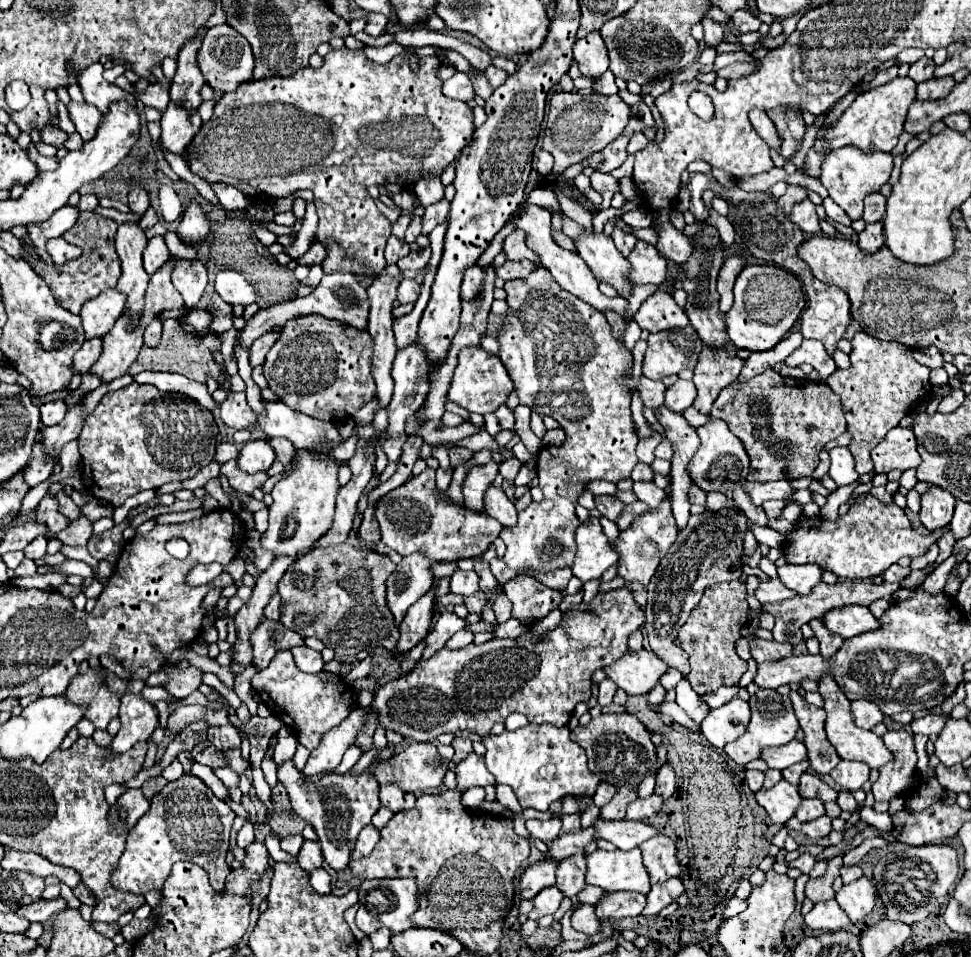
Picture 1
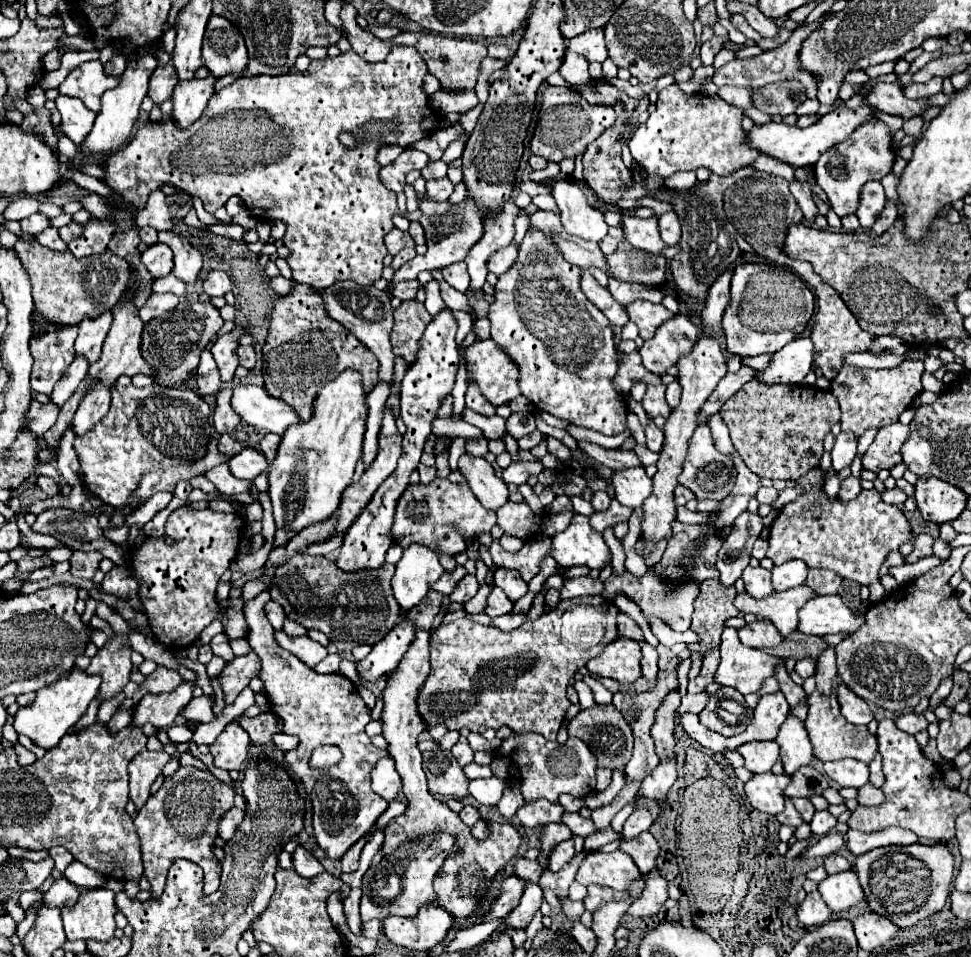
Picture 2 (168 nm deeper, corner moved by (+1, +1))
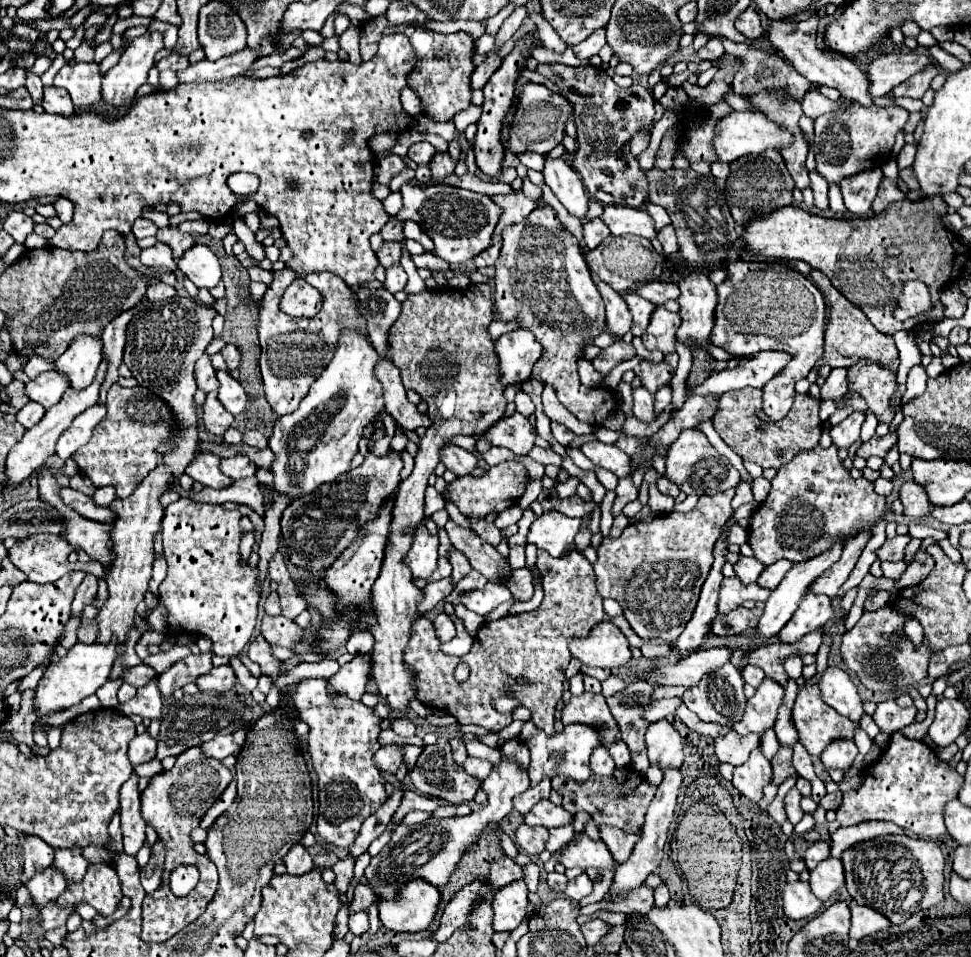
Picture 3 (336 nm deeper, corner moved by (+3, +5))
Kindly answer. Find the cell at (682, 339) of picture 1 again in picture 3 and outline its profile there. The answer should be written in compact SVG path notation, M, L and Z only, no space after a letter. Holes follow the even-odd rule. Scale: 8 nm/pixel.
M657 307L649 321L647 331L643 333L643 343L649 351L661 349L663 353L675 351L675 333L681 325L679 313L671 313L665 307Z

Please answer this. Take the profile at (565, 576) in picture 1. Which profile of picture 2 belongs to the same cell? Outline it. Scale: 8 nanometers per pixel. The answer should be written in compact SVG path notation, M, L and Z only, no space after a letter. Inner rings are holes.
M541 535L533 543L527 541L521 551L509 553L505 551L499 541L493 541L489 549L495 567L505 567L505 569L517 569L525 581L531 581L539 573L539 565L543 557L551 555L551 537Z

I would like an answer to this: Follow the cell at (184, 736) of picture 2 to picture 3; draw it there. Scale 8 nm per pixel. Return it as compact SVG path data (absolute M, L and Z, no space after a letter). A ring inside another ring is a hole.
M153 677L153 681L149 681L149 685L145 685L143 689L139 689L133 699L129 699L127 703L121 703L119 711L123 715L141 715L149 719L161 719L161 707L163 707L161 691L157 689L157 677Z

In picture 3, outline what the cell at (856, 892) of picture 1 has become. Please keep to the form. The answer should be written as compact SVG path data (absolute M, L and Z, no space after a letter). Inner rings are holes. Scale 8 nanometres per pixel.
M827 857L825 861L821 861L813 871L809 871L809 875L809 887L821 901L827 901L837 889L845 885L843 863L835 857Z

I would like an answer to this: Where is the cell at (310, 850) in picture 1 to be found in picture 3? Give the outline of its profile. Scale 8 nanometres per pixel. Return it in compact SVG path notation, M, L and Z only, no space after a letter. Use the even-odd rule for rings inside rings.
M293 845L293 849L289 849L289 853L283 857L283 863L289 875L305 875L315 867L311 855L303 845Z

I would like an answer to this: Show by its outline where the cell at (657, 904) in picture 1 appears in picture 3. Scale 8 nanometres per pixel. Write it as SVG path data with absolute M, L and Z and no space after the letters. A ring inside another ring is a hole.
M641 885L621 901L599 901L595 905L581 907L581 917L589 917L597 909L617 911L617 913L647 913L651 907L653 907L653 889Z

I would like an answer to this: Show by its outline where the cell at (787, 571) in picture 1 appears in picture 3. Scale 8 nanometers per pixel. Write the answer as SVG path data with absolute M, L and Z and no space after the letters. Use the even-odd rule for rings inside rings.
M781 559L781 561L777 561L777 563L769 565L769 567L765 567L763 573L761 573L759 579L757 579L757 585L765 587L765 589L775 589L791 567L793 567L793 563L787 561L787 559Z

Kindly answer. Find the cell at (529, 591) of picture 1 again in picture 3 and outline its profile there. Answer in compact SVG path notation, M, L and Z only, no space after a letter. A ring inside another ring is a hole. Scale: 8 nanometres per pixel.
M451 519L447 521L445 529L449 533L453 547L459 549L469 559L471 567L477 569L479 573L483 573L489 581L501 583L501 575L511 571L509 565L505 563L505 557L501 557L493 545L481 541L481 537L477 533L473 533L471 529L461 527L461 525L453 523Z

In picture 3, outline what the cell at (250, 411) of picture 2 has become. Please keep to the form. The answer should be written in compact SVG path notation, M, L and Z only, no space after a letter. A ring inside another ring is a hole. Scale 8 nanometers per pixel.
M219 369L217 371L217 381L219 381L219 401L221 405L231 413L231 415L239 415L243 413L243 409L247 407L249 399L245 395L245 389L241 387L241 383L237 379L233 379L227 371Z

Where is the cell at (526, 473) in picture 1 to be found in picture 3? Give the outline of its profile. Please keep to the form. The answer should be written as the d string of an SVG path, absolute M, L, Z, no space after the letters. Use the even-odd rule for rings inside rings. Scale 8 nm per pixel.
M527 544L525 553L526 553L526 567L530 570L533 581L532 583L535 585L537 578L536 578L536 572L533 570L535 561L537 559L537 550L538 548L535 547L533 544Z

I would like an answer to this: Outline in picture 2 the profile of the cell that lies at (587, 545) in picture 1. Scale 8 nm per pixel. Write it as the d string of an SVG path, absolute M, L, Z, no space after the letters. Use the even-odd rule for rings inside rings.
M573 515L569 527L553 535L553 557L561 567L585 565L597 571L611 563L611 553L603 535L591 527L585 515Z

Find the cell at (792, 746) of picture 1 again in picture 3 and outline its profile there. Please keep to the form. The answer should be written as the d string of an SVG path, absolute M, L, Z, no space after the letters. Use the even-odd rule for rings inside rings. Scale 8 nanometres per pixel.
M731 729L727 735L715 737L715 755L723 763L741 765L747 761L753 749L759 749L759 737L755 733L739 735L737 731Z

